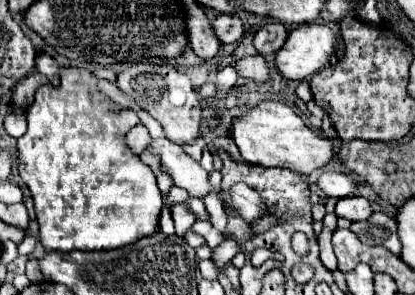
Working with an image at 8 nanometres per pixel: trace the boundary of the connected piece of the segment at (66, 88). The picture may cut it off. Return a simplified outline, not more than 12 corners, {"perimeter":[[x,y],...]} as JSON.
{"perimeter":[[63,67],[17,139],[45,251],[159,231],[139,123]]}

